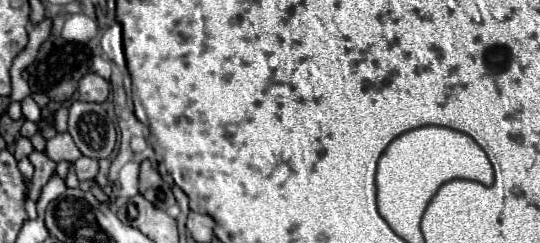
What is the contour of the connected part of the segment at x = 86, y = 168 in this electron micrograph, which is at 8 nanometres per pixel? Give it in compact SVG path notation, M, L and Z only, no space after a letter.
M79 157L75 161L75 171L77 171L79 181L95 179L95 175L97 175L97 161L91 159L91 157Z

